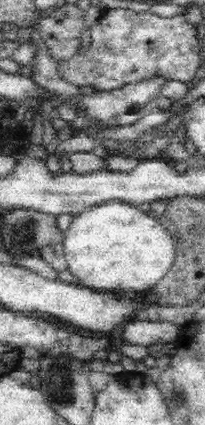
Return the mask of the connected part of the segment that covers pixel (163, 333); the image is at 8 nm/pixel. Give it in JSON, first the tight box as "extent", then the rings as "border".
{"extent":[120,317,181,349],"border":[[[141,317],[139,320],[129,322],[128,326],[123,328],[120,340],[147,349],[148,346],[154,346],[156,342],[158,344],[165,342],[168,345],[175,345],[180,333],[181,330],[178,326],[174,326],[172,322],[152,322]]]}

